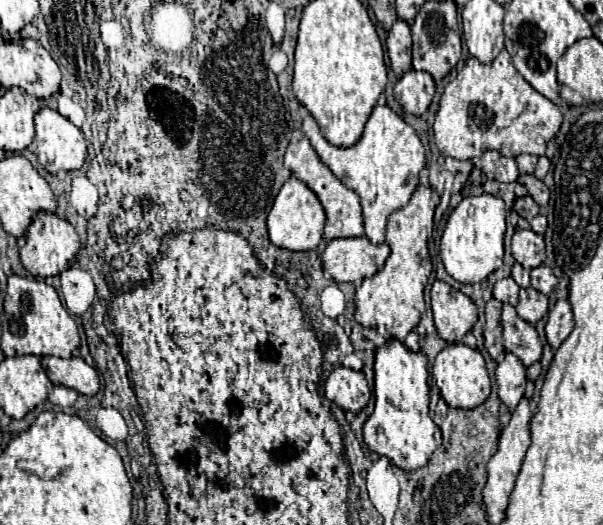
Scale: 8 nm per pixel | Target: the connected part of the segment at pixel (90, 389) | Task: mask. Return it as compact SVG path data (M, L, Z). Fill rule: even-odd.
M44 356L42 366L52 380L52 384L60 384L76 390L84 396L94 396L100 388L100 380L94 368L90 368L82 358L54 358Z

